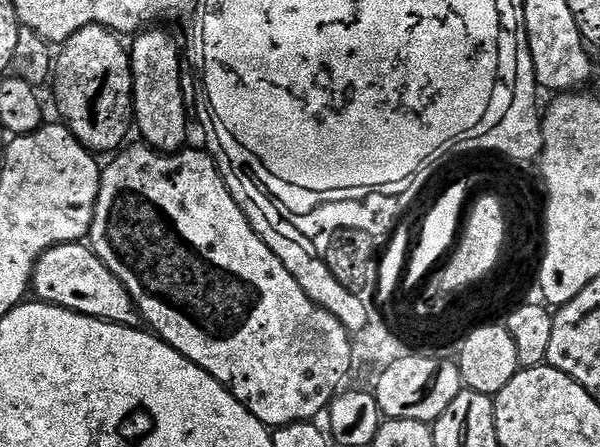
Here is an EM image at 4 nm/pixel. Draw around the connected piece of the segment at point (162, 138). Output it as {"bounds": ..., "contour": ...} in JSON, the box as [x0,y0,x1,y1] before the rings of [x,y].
{"bounds":[129,26,191,152],"contour":[[[153,26],[148,30],[142,30],[136,33],[134,44],[131,44],[131,51],[129,54],[129,65],[133,67],[133,114],[135,117],[135,128],[136,131],[141,131],[140,139],[144,143],[148,144],[150,148],[157,149],[158,152],[175,152],[186,147],[187,141],[185,141],[185,135],[188,134],[189,128],[189,116],[191,120],[191,112],[185,109],[185,88],[181,85],[181,56],[177,53],[177,44],[168,36],[165,32],[160,32],[160,27]]]}

